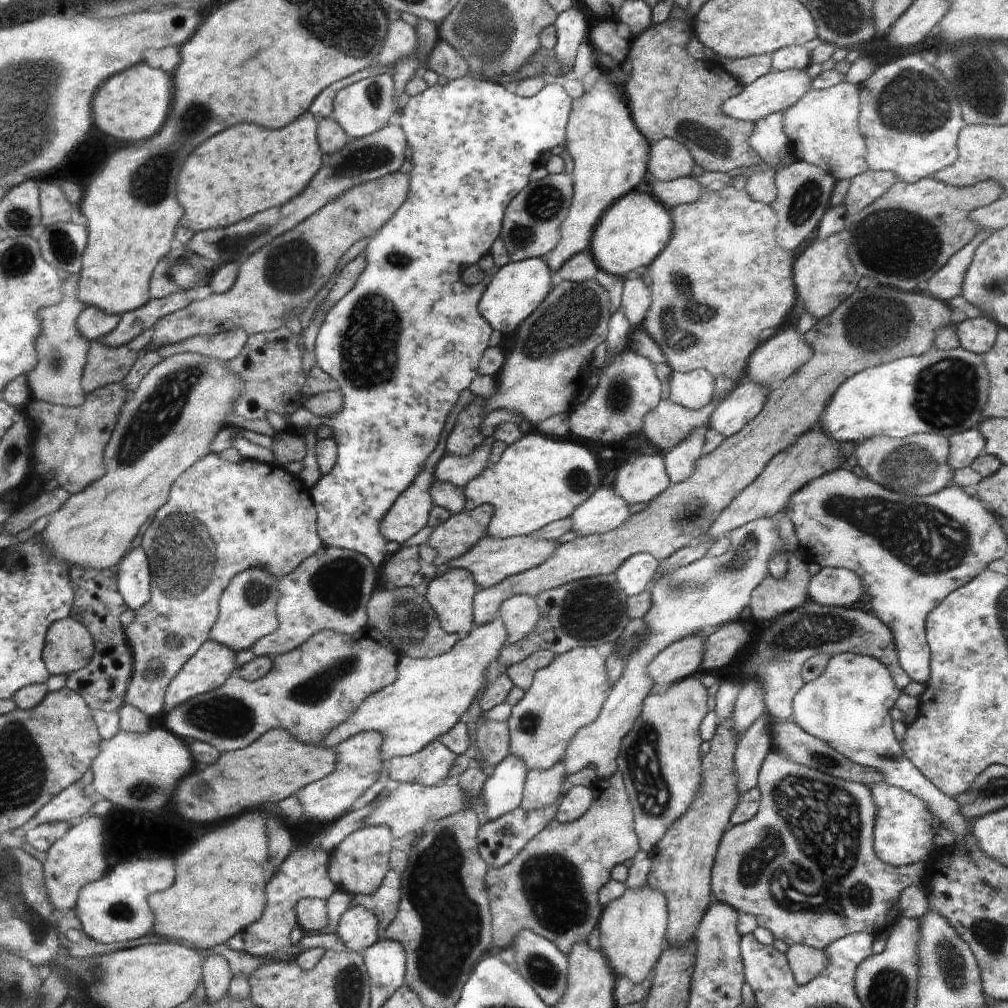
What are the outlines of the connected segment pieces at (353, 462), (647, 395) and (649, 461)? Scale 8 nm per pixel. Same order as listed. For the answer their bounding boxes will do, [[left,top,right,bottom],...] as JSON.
[[285,76,573,570],[570,346,662,444],[616,454,672,506]]

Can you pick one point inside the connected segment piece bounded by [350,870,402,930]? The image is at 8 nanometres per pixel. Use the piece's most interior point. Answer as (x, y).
(383, 903)

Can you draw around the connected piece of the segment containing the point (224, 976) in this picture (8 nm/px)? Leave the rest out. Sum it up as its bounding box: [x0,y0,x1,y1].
[202,954,232,1000]

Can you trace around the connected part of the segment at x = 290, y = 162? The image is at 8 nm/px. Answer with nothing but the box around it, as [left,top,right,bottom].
[178,111,322,233]

